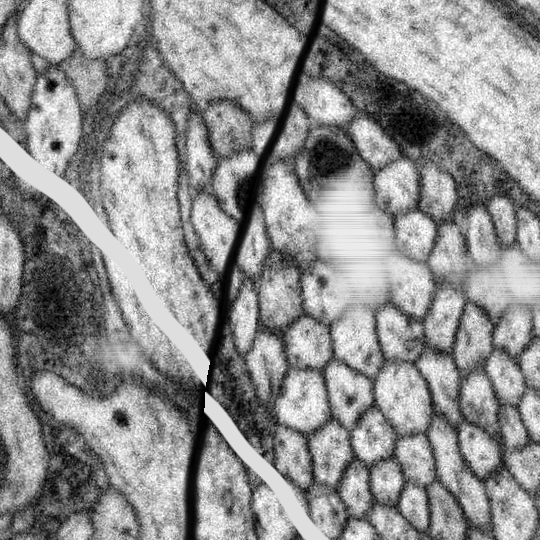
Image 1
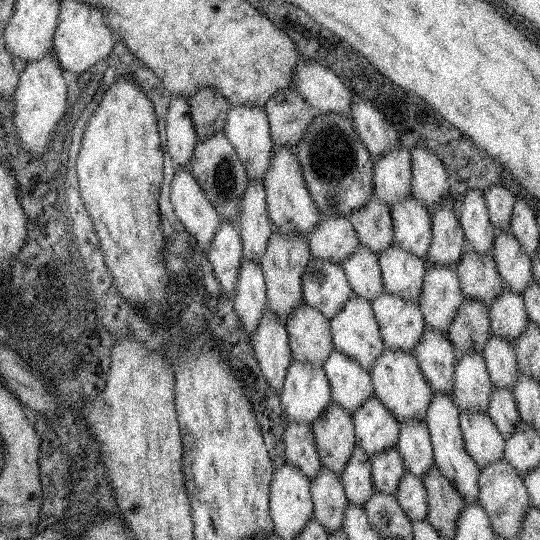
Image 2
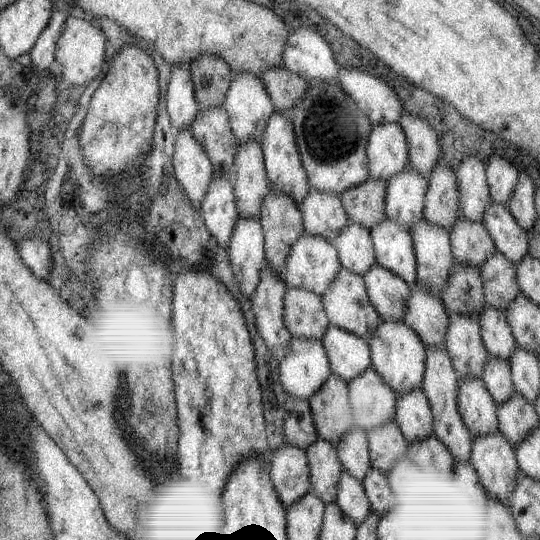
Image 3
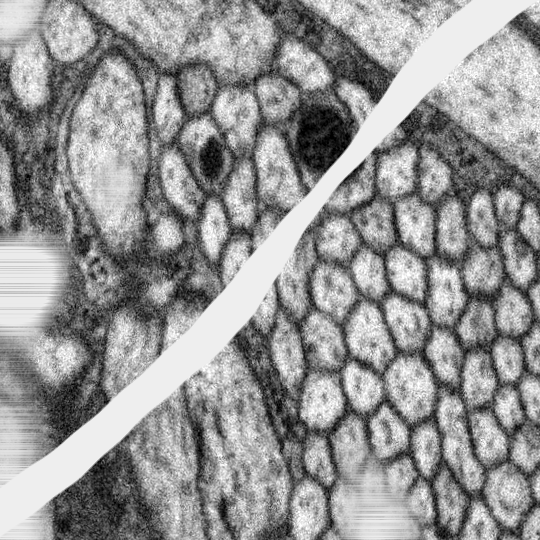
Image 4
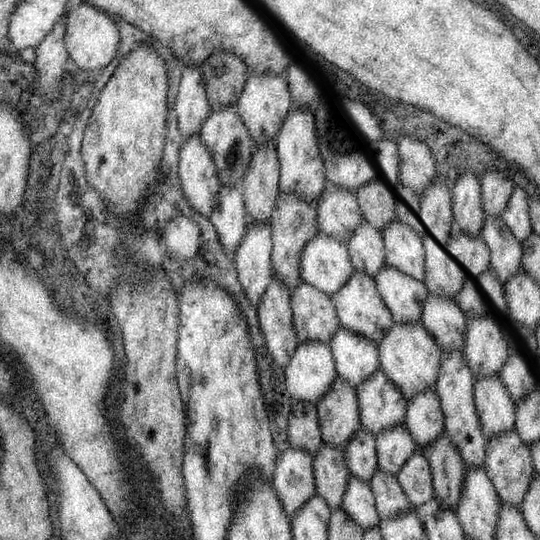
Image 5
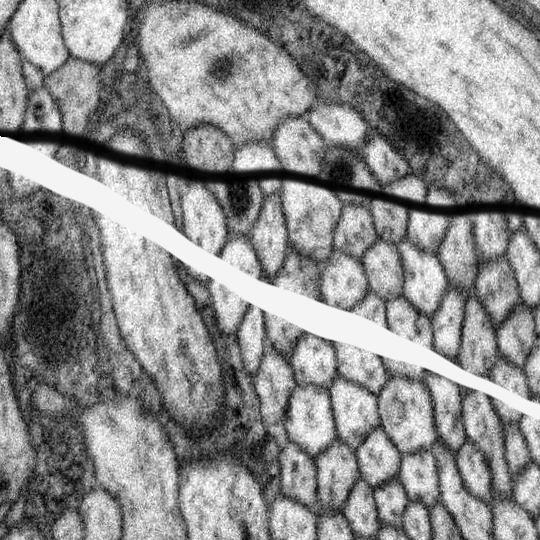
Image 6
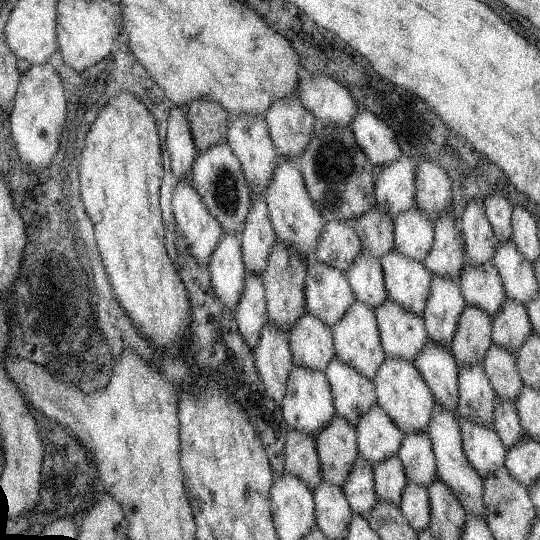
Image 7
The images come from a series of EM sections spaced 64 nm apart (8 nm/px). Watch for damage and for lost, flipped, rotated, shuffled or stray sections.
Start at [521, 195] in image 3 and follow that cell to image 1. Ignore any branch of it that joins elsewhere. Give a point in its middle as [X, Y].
[529, 229]

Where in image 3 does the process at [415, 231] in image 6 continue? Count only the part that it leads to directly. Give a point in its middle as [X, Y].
[404, 201]

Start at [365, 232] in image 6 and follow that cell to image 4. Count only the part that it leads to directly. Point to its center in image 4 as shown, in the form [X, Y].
[337, 238]

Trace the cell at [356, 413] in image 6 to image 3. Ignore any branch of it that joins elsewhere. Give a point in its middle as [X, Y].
[348, 356]

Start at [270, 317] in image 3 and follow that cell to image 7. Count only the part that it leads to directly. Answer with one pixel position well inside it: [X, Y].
[273, 359]

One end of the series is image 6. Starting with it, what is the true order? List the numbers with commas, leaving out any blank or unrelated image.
6, 1, 7, 2, 4, 5, 3

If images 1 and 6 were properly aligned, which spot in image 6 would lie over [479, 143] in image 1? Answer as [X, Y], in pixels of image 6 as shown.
[480, 147]

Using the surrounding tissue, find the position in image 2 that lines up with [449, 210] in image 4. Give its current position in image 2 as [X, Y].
[442, 203]

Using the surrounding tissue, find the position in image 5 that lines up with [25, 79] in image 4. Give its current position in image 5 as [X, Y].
[44, 83]

